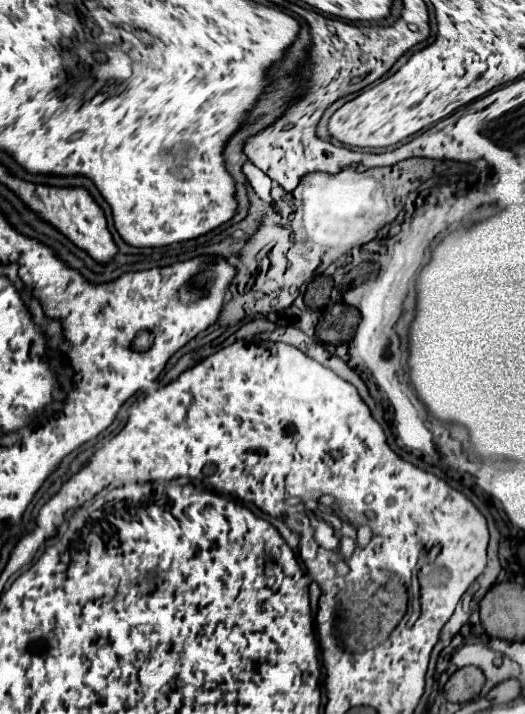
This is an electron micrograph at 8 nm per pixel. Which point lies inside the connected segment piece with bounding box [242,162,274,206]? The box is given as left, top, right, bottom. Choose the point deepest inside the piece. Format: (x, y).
(258, 180)

